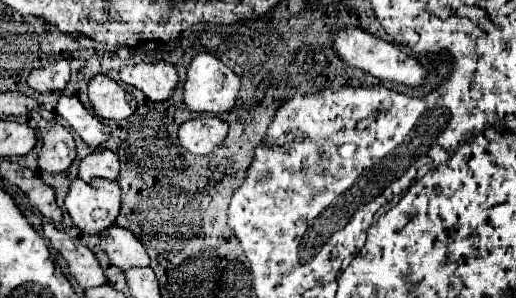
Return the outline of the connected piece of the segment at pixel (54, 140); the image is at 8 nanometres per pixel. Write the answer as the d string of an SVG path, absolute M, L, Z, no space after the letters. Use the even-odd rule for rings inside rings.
M52 122L48 130L42 132L42 150L38 156L40 170L50 174L66 172L74 162L74 158L76 158L76 144L72 134L58 122Z

